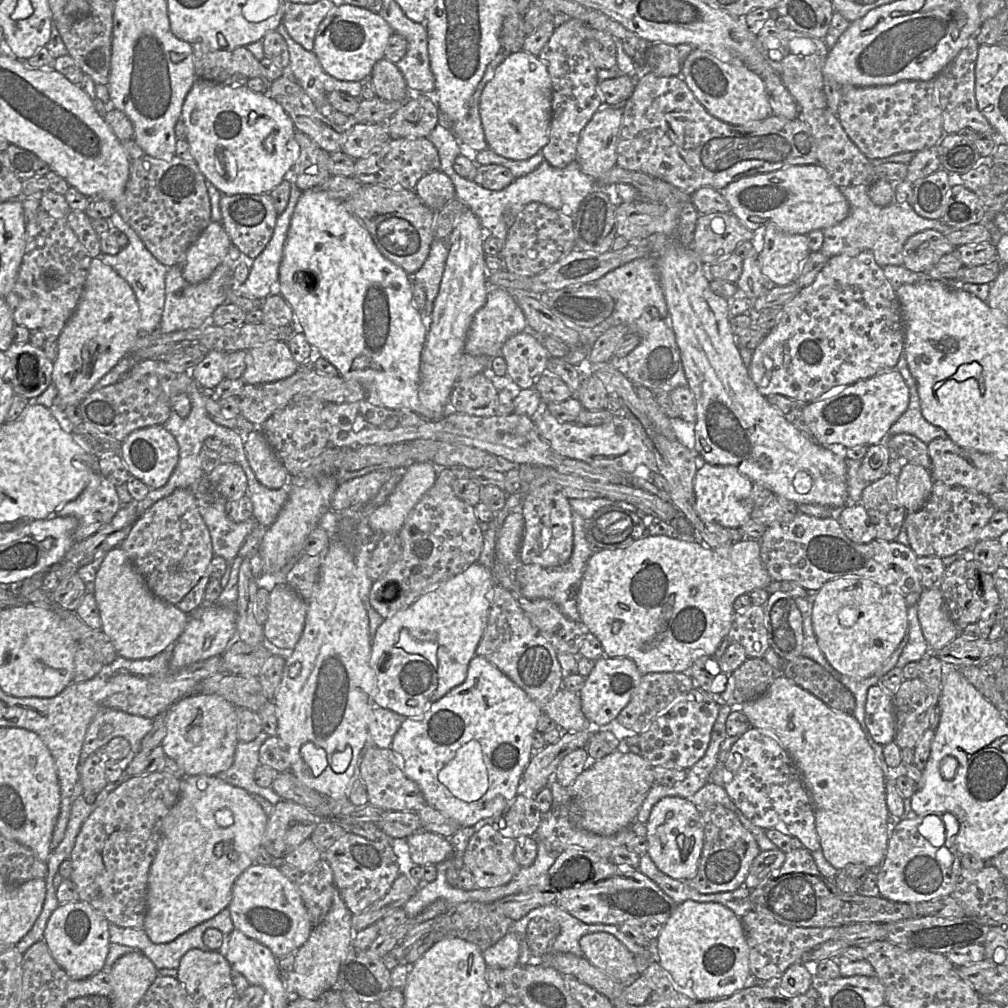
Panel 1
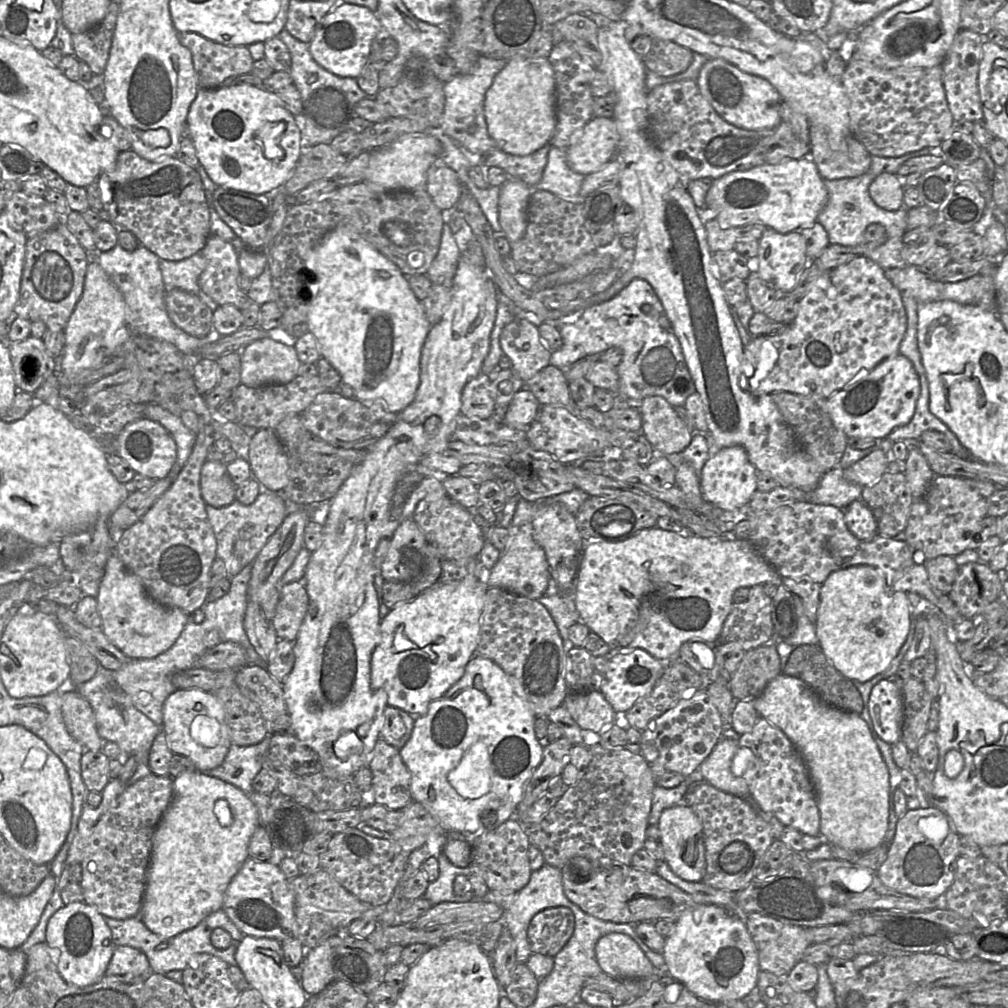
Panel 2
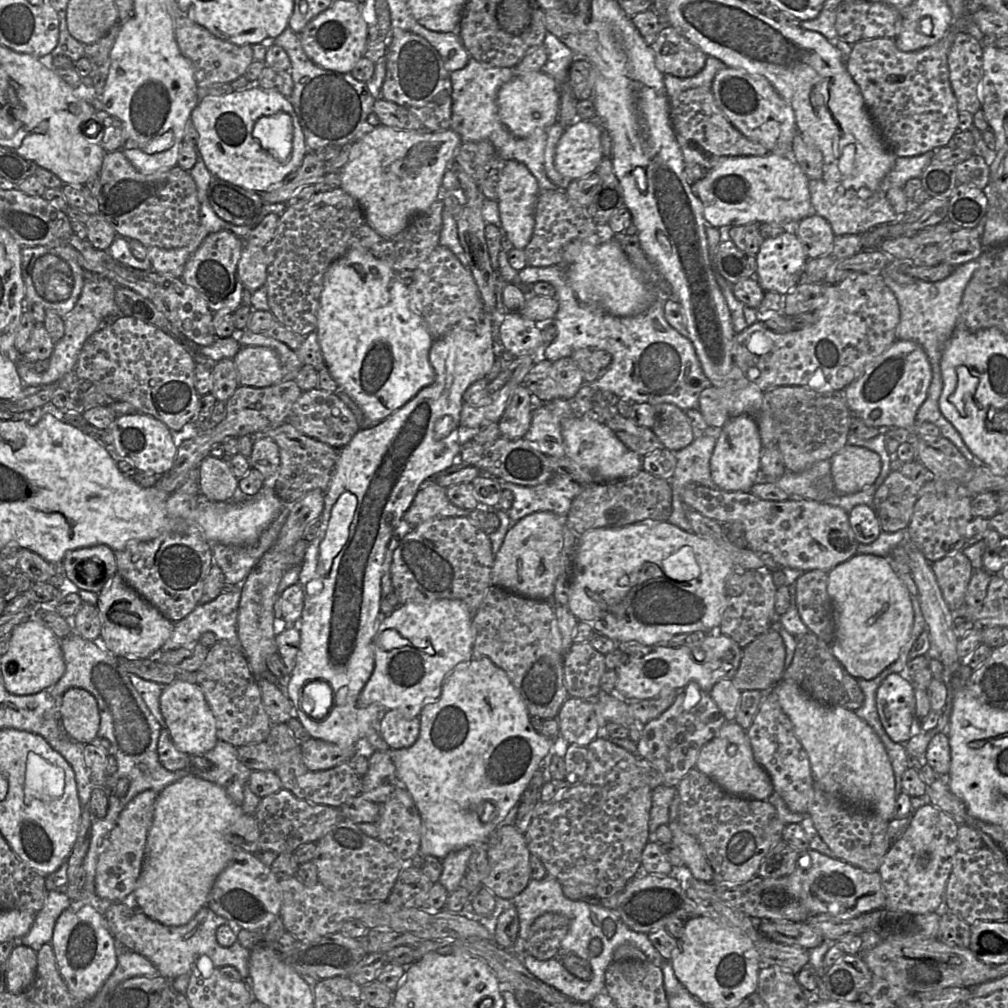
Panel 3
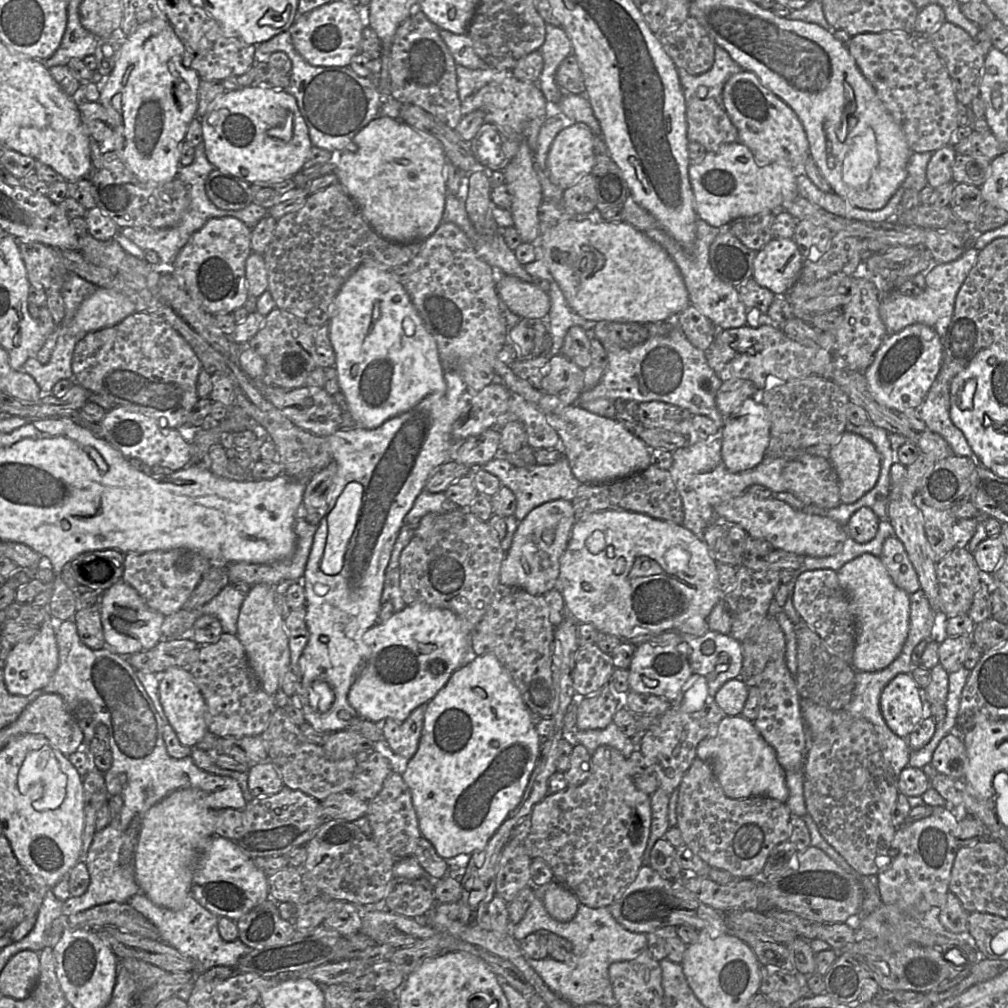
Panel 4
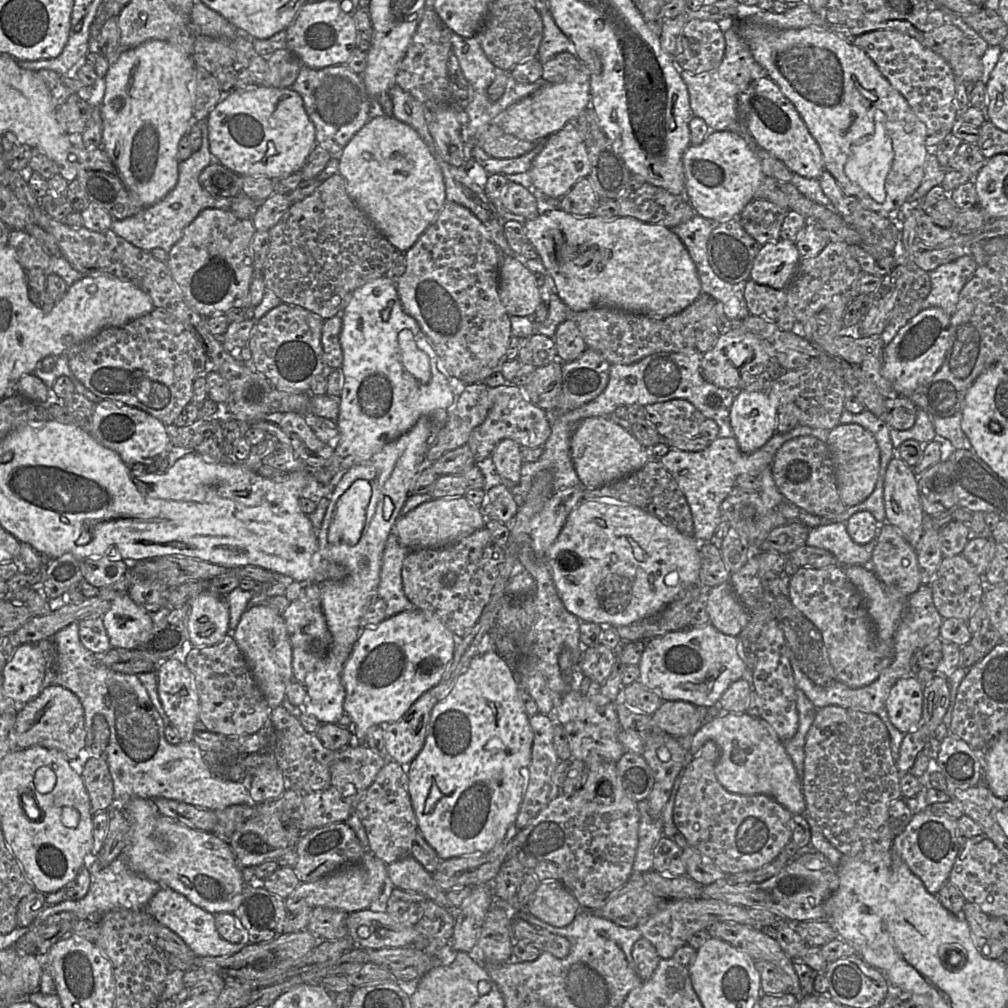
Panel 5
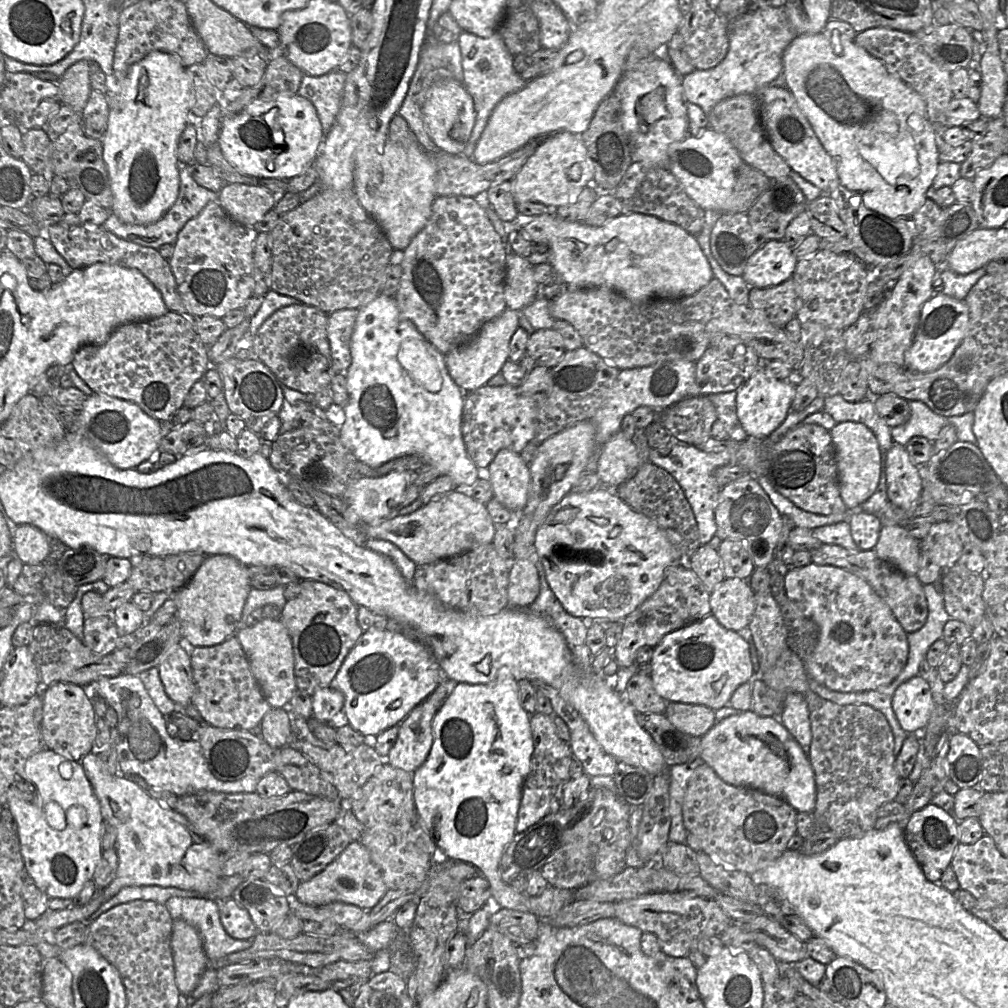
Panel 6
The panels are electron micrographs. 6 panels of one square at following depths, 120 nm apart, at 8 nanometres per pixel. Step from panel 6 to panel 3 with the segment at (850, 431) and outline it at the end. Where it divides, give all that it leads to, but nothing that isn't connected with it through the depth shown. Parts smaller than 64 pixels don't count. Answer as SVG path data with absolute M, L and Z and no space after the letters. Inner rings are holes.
M849 444L830 459L830 464L837 494L853 494L872 485L881 471L876 452Z

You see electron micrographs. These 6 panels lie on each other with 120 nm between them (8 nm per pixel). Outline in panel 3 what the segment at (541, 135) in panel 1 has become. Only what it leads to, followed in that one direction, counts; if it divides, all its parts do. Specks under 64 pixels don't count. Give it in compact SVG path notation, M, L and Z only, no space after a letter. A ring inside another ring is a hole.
M541 71L517 74L497 95L498 114L503 125L516 137L530 136L536 129L548 129L558 121L560 95L554 79Z

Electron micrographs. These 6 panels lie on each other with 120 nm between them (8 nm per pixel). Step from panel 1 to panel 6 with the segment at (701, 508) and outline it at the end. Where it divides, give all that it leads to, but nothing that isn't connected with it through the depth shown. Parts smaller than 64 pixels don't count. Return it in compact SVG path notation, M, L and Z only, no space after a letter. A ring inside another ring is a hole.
M763 366L754 372L737 390L736 396L737 416L748 436L766 438L782 424L791 410L796 387L796 384L787 380L774 378Z

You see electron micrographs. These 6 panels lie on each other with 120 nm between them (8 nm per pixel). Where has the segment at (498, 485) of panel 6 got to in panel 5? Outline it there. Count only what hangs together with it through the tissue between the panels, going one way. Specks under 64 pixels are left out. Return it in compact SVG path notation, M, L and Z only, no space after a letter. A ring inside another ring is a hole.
M503 439L495 447L491 460L498 480L505 485L516 485L521 477L524 462L522 446L513 439Z

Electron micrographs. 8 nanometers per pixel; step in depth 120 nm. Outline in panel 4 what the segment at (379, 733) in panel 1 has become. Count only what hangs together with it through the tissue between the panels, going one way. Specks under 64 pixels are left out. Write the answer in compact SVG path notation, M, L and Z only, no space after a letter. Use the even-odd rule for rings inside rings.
M420 705L405 721L391 718L379 721L383 741L394 753L409 760L416 753L424 722L426 705Z

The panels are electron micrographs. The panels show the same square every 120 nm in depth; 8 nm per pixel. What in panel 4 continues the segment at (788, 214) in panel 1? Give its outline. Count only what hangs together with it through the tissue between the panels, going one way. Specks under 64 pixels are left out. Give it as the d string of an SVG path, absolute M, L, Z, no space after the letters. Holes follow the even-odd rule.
M737 141L723 144L714 152L707 152L700 164L690 164L688 174L698 218L713 227L721 227L729 226L731 222L739 218L784 211L784 202L791 202L799 196L796 177L803 174L803 170L794 170L780 163L760 165L751 150Z

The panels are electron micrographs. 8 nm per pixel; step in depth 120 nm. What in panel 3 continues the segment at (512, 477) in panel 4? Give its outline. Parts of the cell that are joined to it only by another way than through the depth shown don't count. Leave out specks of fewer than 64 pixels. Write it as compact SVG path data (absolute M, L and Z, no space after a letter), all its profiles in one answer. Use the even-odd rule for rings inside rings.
M555 473L548 482L537 486L501 483L503 489L513 493L513 504L507 512L513 522L541 511L566 517L573 499L582 491L582 485L560 473Z

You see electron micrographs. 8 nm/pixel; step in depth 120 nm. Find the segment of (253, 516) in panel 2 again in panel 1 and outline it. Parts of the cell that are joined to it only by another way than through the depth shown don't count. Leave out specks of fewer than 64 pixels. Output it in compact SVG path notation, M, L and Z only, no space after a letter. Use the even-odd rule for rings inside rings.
M209 488L207 496L197 497L197 506L209 530L213 554L231 563L246 537L257 526L256 521L253 517L239 523L232 521L226 514L224 502L212 502Z

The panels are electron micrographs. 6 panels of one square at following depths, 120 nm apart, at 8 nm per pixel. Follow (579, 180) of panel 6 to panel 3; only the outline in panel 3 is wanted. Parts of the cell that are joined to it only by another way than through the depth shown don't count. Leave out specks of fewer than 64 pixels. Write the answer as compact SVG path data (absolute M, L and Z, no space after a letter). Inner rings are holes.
M579 121L566 128L556 146L556 170L571 180L596 172L603 159L601 129L594 122Z

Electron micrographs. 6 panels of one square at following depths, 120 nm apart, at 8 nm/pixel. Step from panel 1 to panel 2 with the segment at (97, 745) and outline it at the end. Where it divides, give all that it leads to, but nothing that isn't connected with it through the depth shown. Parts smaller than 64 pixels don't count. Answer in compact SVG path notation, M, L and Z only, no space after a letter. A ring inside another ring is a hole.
M99 666L96 674L87 682L77 685L75 689L90 703L95 714L98 734L103 740L116 743L122 751L123 757L135 756L138 767L126 787L137 780L152 774L148 765L148 756L156 736L162 727L155 724L145 714L133 705L129 696L115 681L113 671Z

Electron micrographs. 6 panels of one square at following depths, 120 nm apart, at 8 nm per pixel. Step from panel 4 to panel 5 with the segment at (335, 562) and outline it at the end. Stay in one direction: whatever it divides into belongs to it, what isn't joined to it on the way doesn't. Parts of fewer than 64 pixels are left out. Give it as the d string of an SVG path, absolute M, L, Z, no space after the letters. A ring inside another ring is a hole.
M357 479L340 497L328 528L329 544L348 547L357 544L365 525L371 494L369 481Z

